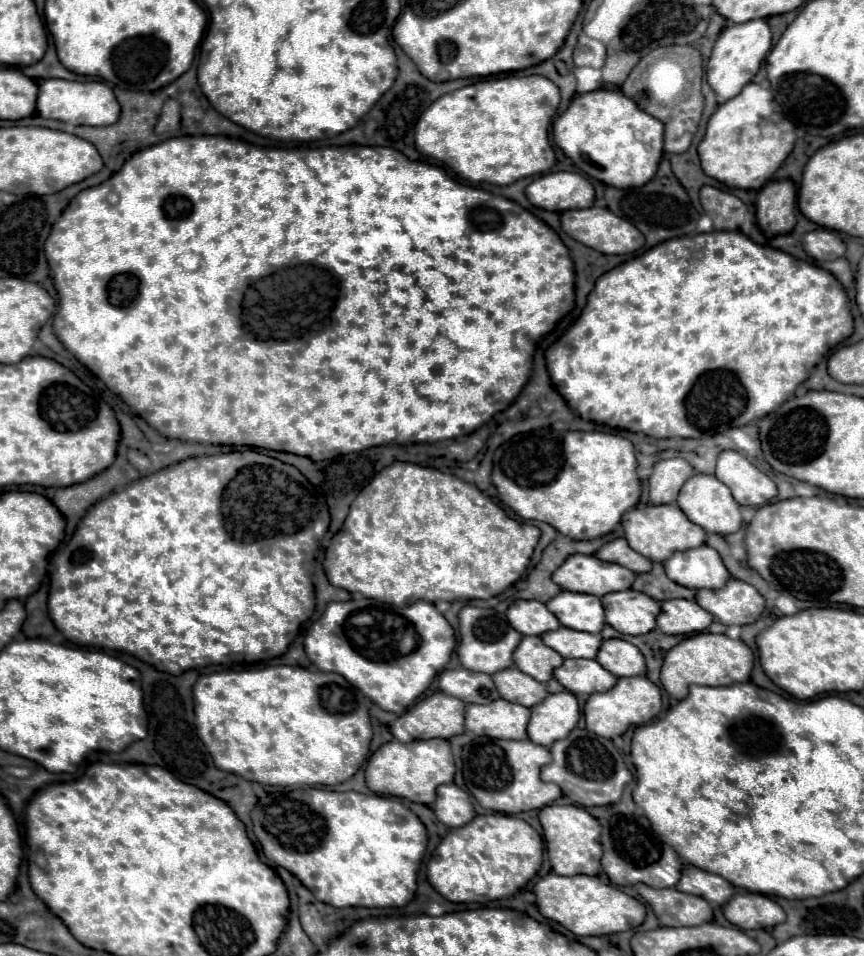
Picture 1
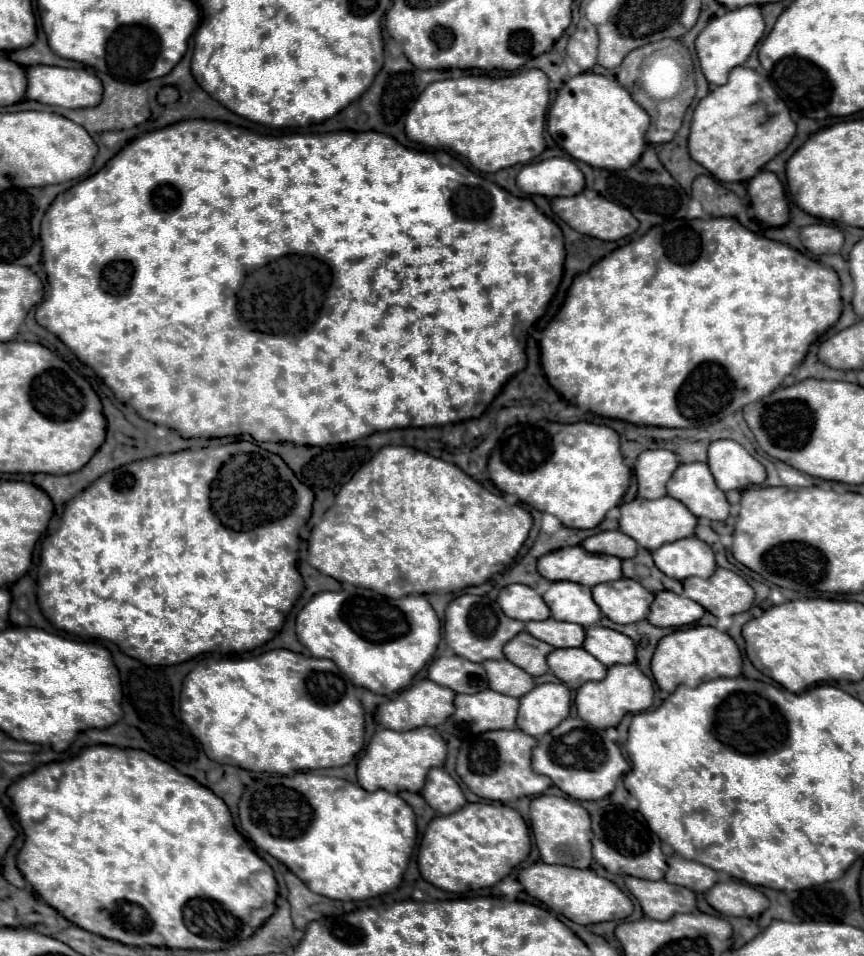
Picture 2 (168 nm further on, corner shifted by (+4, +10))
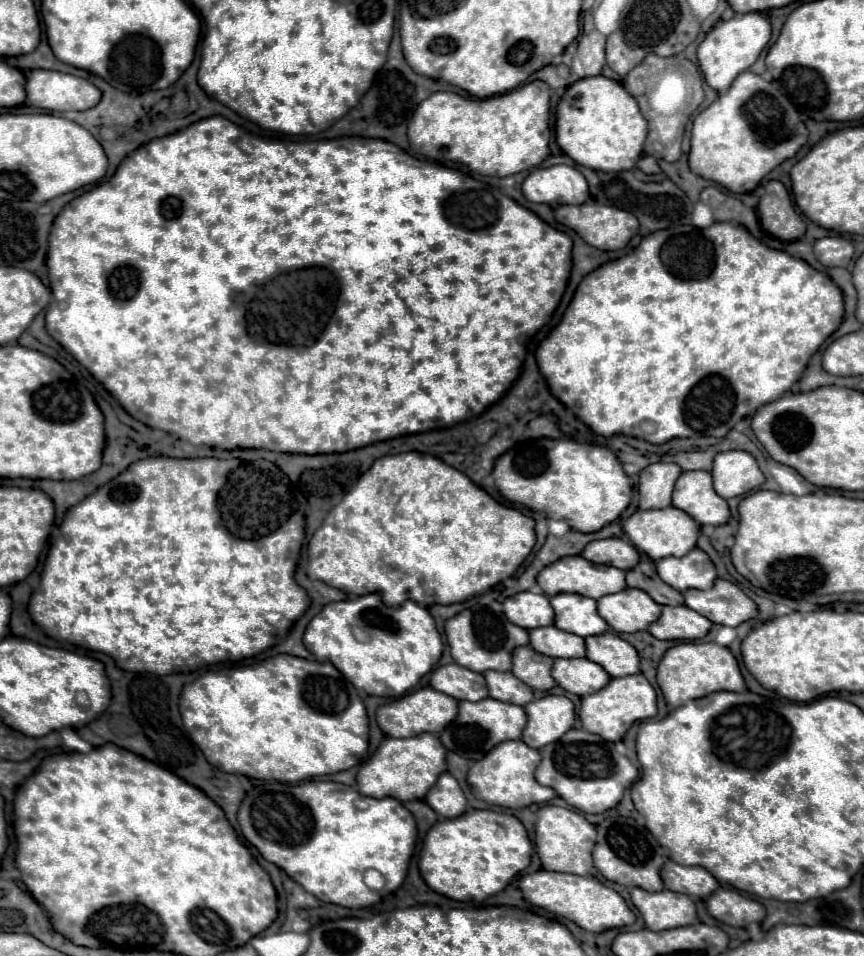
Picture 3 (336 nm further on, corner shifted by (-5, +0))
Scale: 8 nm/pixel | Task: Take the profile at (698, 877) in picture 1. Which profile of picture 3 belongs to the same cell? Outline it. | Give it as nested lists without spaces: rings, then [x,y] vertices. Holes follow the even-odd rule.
[[[672,860],[664,864],[660,874],[668,890],[696,898],[708,898],[720,886],[718,880],[708,870],[700,866],[682,866]]]

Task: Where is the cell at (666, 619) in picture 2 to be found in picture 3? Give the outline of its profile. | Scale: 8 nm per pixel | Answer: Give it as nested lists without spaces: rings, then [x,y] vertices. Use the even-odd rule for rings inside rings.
[[[664,606],[658,622],[648,632],[658,640],[700,640],[708,634],[712,622],[688,606]]]

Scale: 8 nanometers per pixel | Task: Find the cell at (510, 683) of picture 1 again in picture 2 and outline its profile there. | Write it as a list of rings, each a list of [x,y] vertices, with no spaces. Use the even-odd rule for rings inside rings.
[[[487,660],[483,662],[483,668],[489,678],[489,688],[499,694],[521,698],[535,686],[533,678],[509,660]]]

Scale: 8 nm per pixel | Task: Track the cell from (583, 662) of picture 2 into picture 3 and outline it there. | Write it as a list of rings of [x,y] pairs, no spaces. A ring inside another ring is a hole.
[[[556,658],[552,678],[566,690],[578,696],[594,694],[610,682],[608,672],[588,658]]]

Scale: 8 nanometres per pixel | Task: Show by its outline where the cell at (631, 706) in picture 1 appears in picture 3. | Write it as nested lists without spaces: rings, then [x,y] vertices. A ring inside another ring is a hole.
[[[644,674],[612,678],[604,690],[584,696],[582,706],[580,706],[582,728],[592,734],[602,736],[606,742],[622,740],[622,736],[628,732],[628,728],[634,722],[654,718],[654,716],[656,716],[656,690],[644,678]]]

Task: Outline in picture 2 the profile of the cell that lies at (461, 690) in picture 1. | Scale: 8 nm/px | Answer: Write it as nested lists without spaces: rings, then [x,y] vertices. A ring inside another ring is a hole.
[[[439,656],[429,664],[429,680],[453,692],[477,694],[487,688],[487,676],[481,664],[461,656]]]

